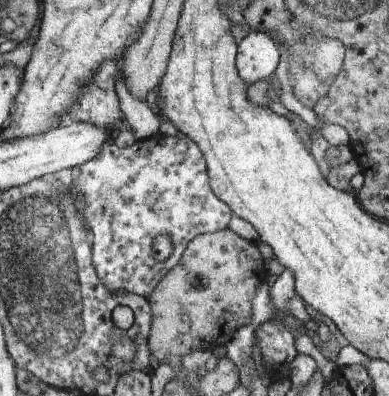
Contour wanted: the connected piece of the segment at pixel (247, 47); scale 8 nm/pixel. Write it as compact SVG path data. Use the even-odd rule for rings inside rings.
M250 30L238 44L238 71L245 82L255 85L263 79L270 80L279 66L278 44L265 31Z

